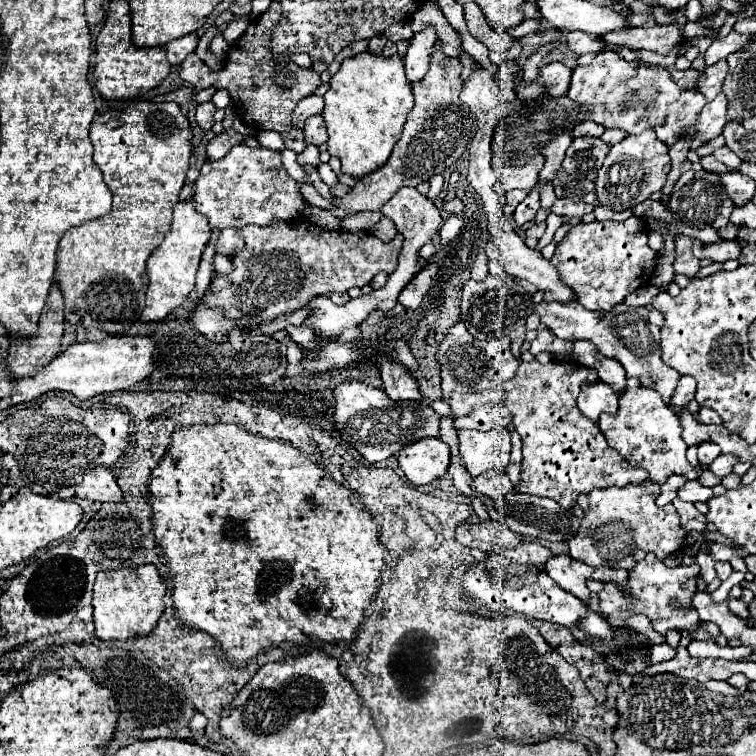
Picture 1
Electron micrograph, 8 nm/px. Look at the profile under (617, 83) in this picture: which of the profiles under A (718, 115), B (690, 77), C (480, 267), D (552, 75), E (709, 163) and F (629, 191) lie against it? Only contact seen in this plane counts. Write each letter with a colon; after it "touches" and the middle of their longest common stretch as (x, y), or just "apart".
A: touches (695, 123)
B: touches (681, 85)
C: apart
D: touches (569, 83)
E: apart
F: touches (655, 134)

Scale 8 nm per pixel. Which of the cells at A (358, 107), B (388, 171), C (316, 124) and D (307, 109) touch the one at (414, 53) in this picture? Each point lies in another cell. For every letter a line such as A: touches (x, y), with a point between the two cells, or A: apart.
A: touches (404, 72)
B: touches (428, 66)
C: apart
D: apart

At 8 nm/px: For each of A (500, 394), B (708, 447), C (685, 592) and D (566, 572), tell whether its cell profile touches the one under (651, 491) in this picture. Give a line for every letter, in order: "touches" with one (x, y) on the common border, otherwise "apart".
A: touches (617, 486)
B: apart
C: touches (655, 556)
D: touches (581, 560)

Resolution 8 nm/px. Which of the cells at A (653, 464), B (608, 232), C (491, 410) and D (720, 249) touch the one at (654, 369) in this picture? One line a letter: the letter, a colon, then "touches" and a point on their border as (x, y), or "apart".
A: touches (650, 387)
B: touches (597, 310)
C: apart
D: apart

